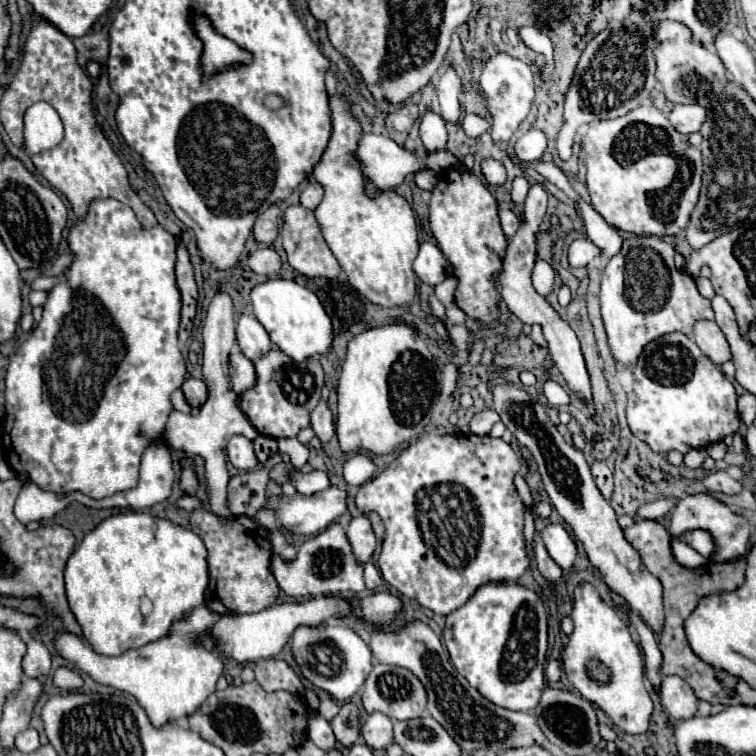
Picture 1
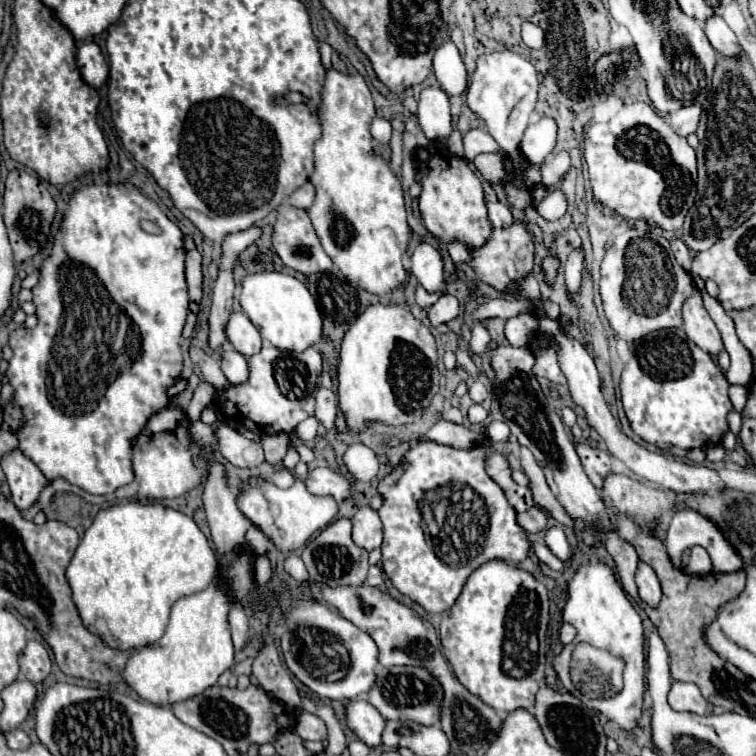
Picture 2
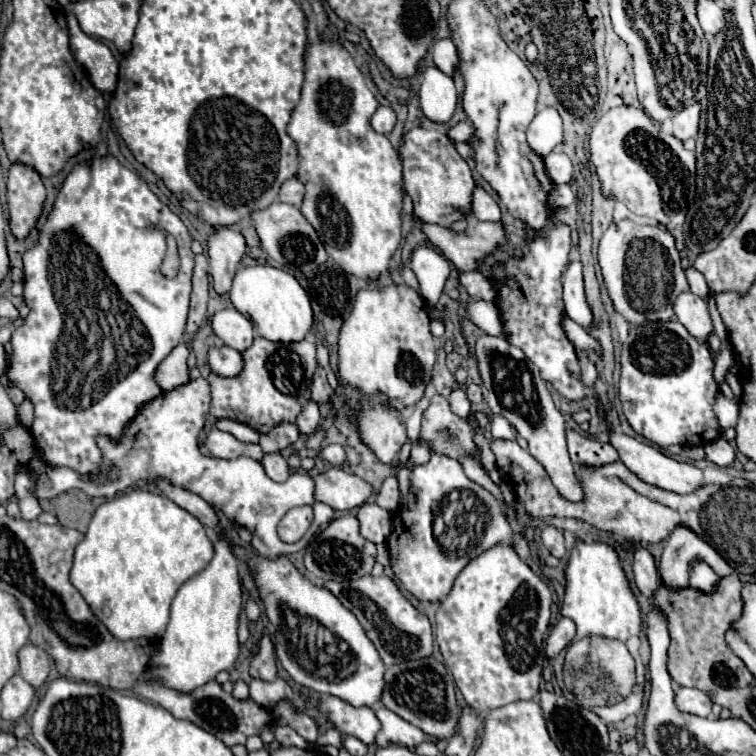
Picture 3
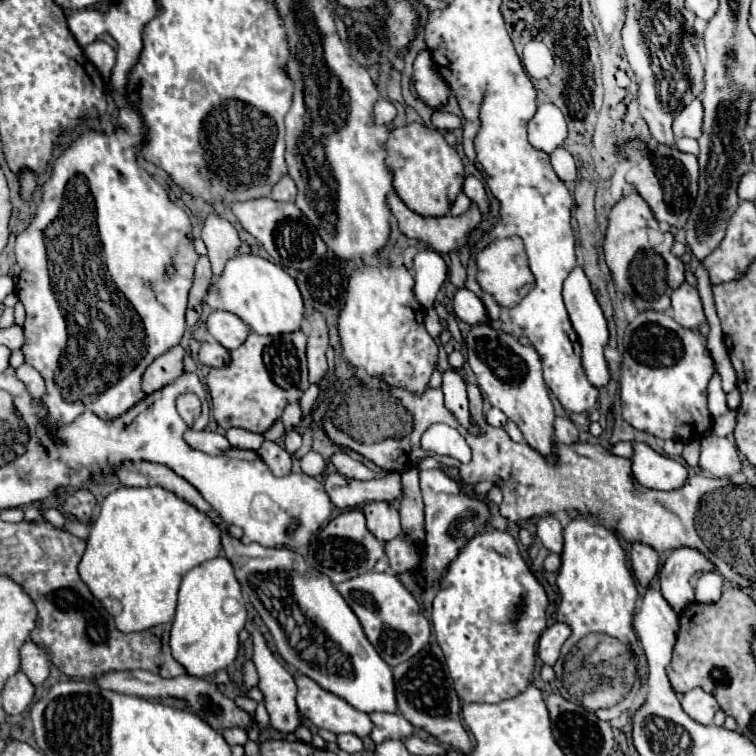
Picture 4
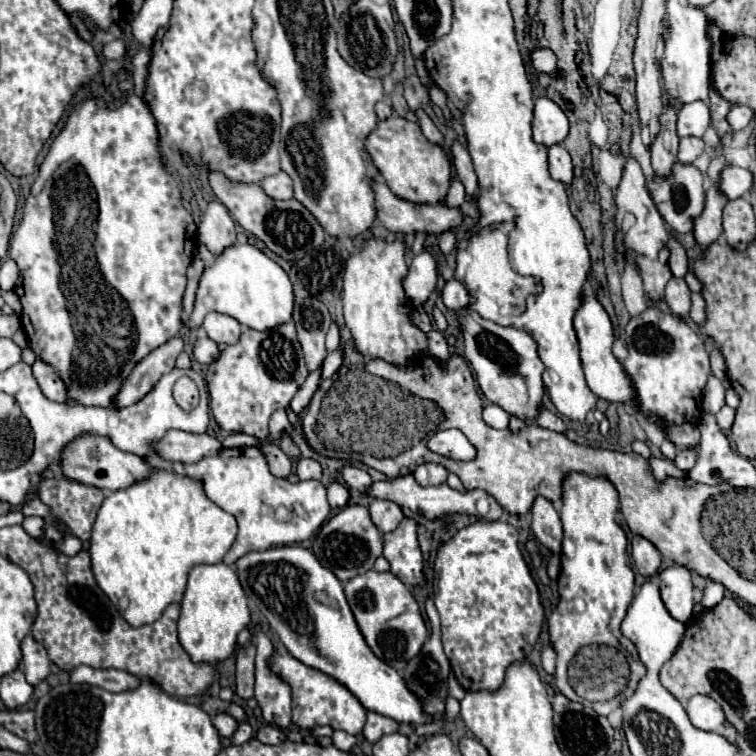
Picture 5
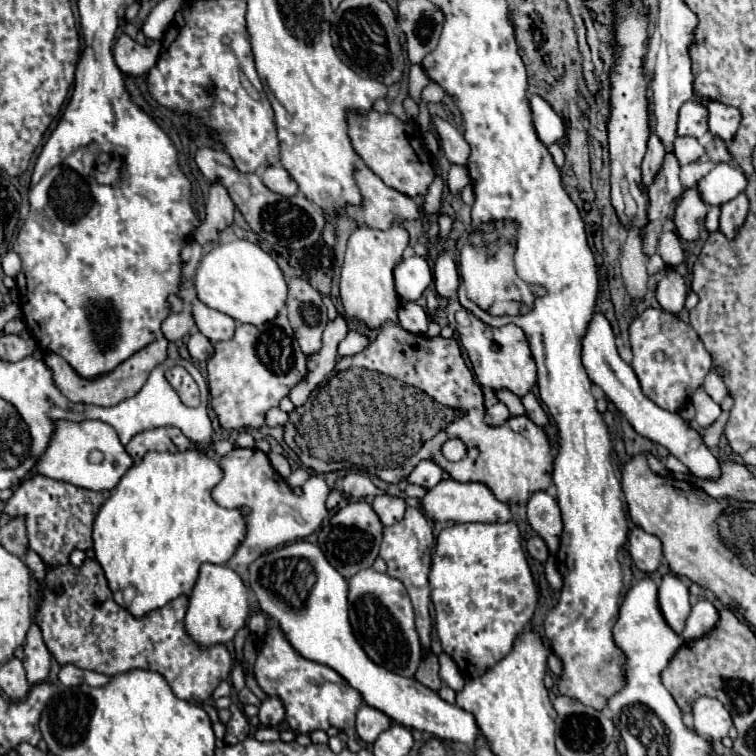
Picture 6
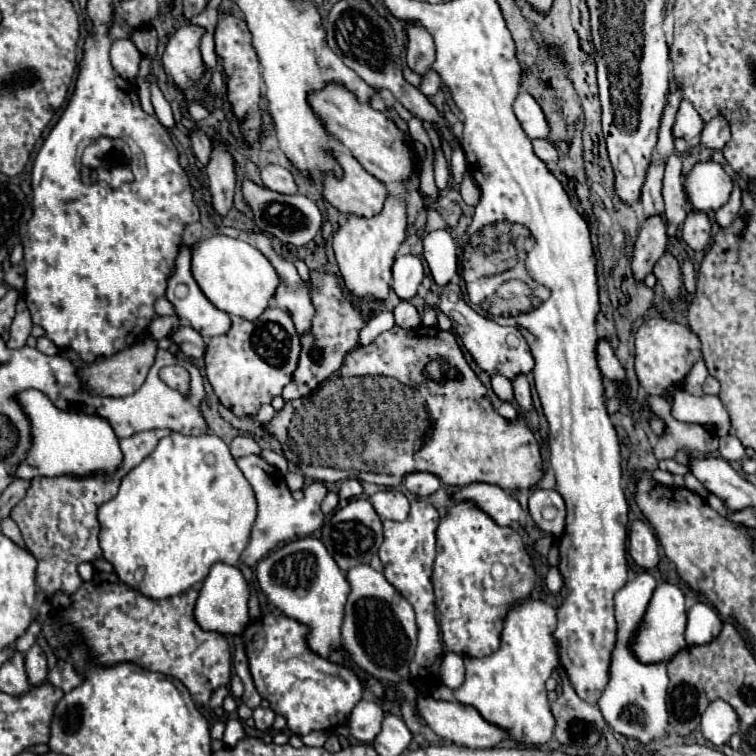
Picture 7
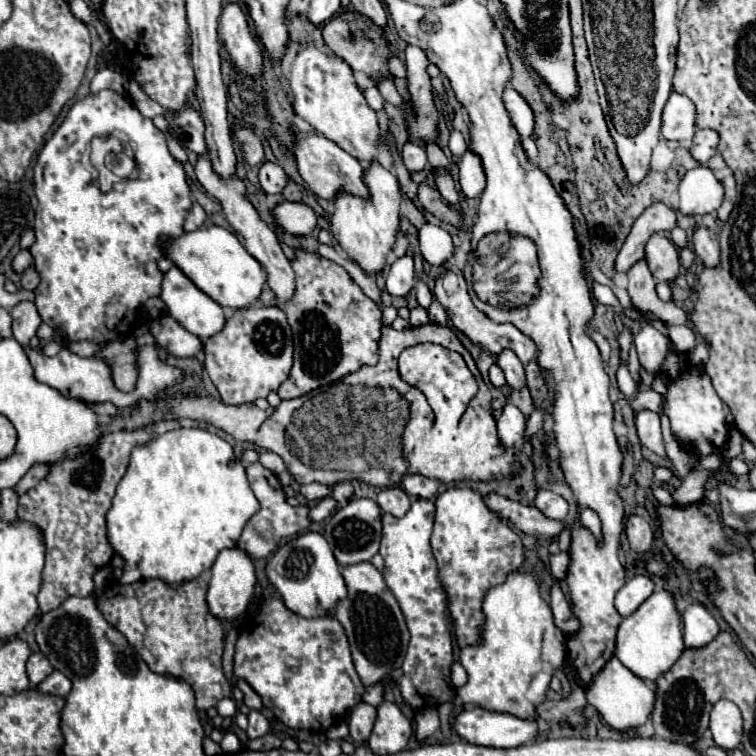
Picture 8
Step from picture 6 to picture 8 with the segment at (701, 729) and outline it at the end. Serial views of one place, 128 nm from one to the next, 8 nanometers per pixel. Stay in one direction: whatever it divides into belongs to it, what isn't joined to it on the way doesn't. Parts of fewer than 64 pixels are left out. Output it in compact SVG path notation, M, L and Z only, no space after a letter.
M720 700L714 704L710 714L710 732L720 748L738 748L742 740L742 714L734 702Z

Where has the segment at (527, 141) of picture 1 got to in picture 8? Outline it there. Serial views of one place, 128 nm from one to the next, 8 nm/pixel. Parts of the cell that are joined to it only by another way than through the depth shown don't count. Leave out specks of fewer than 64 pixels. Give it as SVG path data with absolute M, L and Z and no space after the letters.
M506 86L504 92L502 92L502 102L510 114L510 120L514 124L514 128L518 130L518 134L522 138L528 138L532 136L532 130L534 130L534 114L530 110L530 106L526 104L526 100L512 88L512 86Z

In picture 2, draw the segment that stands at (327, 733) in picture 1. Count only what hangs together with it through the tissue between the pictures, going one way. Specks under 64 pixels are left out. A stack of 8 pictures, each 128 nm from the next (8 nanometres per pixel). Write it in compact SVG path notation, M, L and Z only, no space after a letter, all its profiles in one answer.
M302 714L296 730L298 730L302 740L324 740L328 736L326 724L314 714Z

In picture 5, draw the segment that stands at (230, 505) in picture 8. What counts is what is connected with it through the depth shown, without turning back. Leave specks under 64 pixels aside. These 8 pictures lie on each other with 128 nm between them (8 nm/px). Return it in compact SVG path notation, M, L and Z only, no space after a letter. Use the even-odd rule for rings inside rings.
M230 434L223 442L224 448L244 448L244 447L259 447L259 441L254 436L248 434ZM154 470L148 478L108 494L102 502L90 538L92 570L98 586L108 594L110 601L114 596L128 596L130 606L122 614L126 622L132 626L144 626L158 620L168 604L182 600L188 572L196 564L222 562L224 554L236 540L236 532L236 518L208 500L202 488L202 480L180 476L176 472Z

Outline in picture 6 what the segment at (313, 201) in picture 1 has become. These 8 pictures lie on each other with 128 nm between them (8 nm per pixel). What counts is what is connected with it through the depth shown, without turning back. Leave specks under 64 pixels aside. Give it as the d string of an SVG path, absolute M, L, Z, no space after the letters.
M268 166L264 176L262 176L262 182L272 192L282 194L282 196L294 196L298 192L298 184L294 182L294 178L282 166Z

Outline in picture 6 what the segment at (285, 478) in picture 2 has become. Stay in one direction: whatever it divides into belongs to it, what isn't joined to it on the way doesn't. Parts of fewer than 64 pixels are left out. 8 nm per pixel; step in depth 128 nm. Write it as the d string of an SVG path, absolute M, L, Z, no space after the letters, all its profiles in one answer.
M270 452L270 454L268 454L268 458L270 458L270 462L272 462L274 470L276 470L282 478L288 478L288 476L290 476L290 466L288 466L288 460L286 460L284 456Z

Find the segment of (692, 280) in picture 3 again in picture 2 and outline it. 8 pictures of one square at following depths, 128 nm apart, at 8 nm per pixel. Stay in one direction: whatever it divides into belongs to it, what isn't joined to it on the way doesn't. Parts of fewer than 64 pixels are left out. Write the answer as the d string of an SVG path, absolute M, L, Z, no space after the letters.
M692 276L694 285L702 298L704 298L704 306L708 310L708 314L712 316L712 320L716 322L720 334L722 334L722 342L724 342L724 348L728 350L730 357L730 367L726 374L726 379L729 384L742 384L748 389L748 384L750 384L750 378L753 378L753 360L750 353L744 346L742 342L738 340L736 336L736 330L734 330L734 322L732 318L726 314L726 310L720 306L718 300L714 300L710 294L708 294L705 288L705 282L699 276Z

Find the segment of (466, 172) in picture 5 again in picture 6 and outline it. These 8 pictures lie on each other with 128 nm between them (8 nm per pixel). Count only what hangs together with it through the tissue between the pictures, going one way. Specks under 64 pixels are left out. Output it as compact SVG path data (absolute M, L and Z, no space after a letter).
M434 116L432 118L432 124L438 132L438 138L440 138L440 146L442 150L446 152L448 160L452 164L460 164L460 166L466 166L466 158L470 156L470 146L466 146L466 140L462 138L462 134L446 120Z

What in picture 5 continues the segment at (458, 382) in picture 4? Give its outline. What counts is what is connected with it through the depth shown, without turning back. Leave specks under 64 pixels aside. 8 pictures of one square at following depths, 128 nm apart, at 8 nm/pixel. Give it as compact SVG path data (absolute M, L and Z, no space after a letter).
M430 330L430 332L426 334L426 338L428 338L428 352L430 352L432 356L436 356L438 360L446 362L446 358L450 356L450 346L446 344L444 334L438 332L438 330Z

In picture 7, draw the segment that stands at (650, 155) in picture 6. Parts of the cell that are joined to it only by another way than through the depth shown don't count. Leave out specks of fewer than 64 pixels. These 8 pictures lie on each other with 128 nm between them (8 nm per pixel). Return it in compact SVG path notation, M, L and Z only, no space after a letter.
M650 166L646 182L642 186L642 204L644 204L644 220L650 216L664 218L664 200L662 200L662 176L664 166Z

